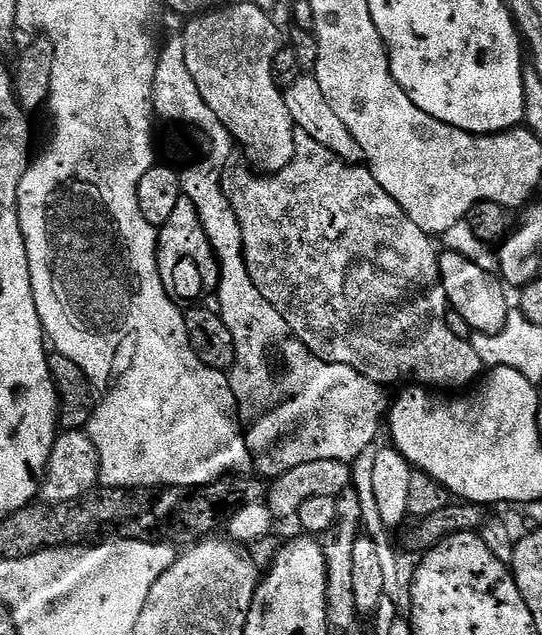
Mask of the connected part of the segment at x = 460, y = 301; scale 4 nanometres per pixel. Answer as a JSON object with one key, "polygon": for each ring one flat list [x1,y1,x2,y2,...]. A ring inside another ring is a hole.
{"polygon":[[448,249,439,255,439,269,441,270,441,284,449,298,449,306,473,331,478,331,481,337,499,334,510,321,511,305,505,296,506,288,502,280,492,271,479,269,475,261,467,261,459,253]]}

